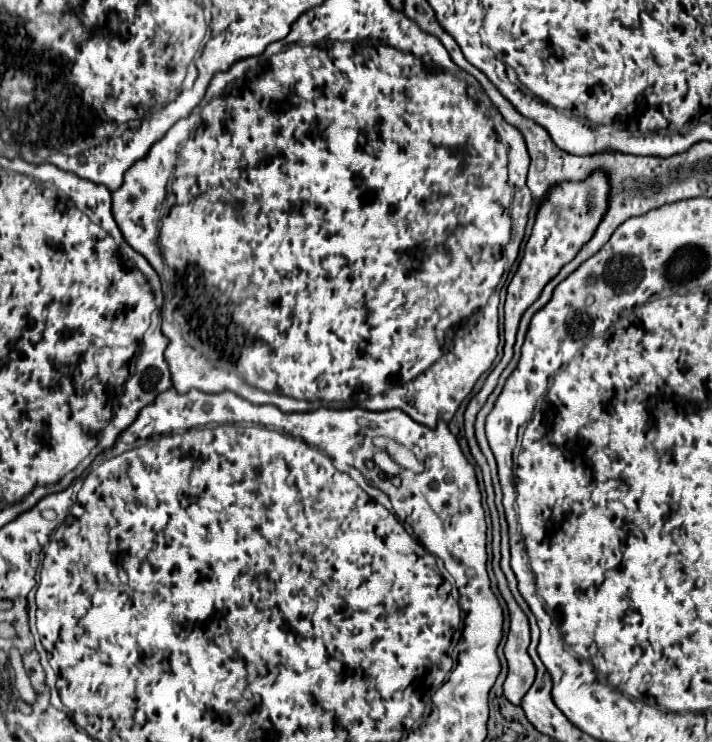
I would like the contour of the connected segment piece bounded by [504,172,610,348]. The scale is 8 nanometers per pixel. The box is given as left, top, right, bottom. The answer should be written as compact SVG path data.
M596 172L586 182L562 182L560 186L552 188L550 192L552 194L548 196L548 200L544 204L540 204L540 208L538 208L532 236L524 248L524 256L520 260L518 272L514 274L514 278L508 286L508 296L506 296L506 304L504 304L506 348L510 344L514 344L516 330L518 330L520 318L526 312L526 308L538 300L542 288L560 272L560 268L564 264L568 264L578 254L578 250L594 234L596 226L600 224L602 216L606 214L610 186L608 186L608 178L602 172Z

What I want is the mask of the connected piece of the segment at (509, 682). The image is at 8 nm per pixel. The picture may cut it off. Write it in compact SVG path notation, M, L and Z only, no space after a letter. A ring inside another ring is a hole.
M498 572L498 588L500 588L500 594L504 596L504 600L508 602L508 608L510 608L510 634L508 634L508 642L504 648L504 654L508 660L508 676L504 682L504 696L512 704L520 706L524 694L528 692L528 688L532 686L534 676L536 676L534 662L528 656L530 628L528 628L526 614L516 604L514 596L508 590L508 582L500 572Z

